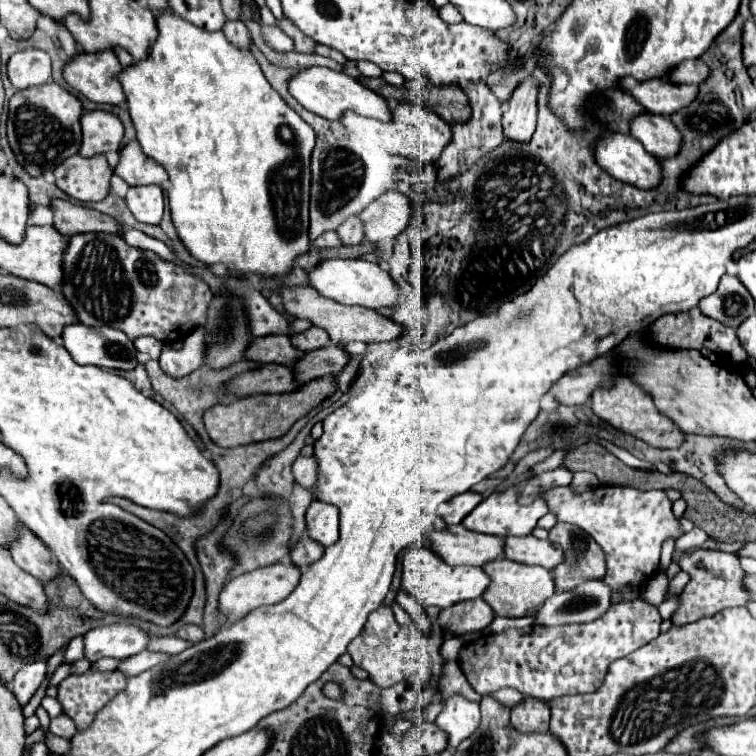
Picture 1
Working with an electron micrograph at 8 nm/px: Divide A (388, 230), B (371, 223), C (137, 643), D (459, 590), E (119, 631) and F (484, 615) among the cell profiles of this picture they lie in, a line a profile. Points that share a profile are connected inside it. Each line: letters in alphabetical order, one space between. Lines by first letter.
A B
C E
D
F

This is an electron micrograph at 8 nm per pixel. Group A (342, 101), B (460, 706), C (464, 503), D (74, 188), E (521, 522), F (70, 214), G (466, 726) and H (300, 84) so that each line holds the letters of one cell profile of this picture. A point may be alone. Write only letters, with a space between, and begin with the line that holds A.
A H
B G
C
D
E
F

